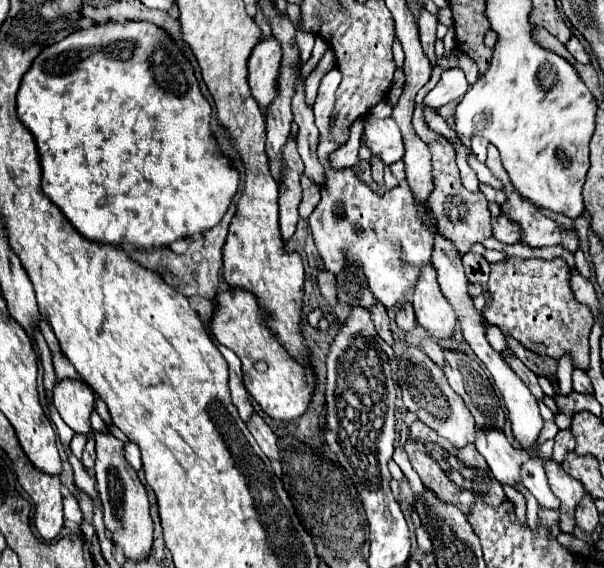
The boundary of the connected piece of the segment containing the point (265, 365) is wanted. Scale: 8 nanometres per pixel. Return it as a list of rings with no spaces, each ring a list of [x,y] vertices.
[[[227,289],[225,293],[217,293],[215,313],[211,317],[209,329],[221,345],[231,349],[241,359],[245,389],[271,419],[289,421],[305,413],[315,389],[315,375],[311,369],[299,365],[279,345],[279,341],[267,329],[253,293],[245,289]]]

